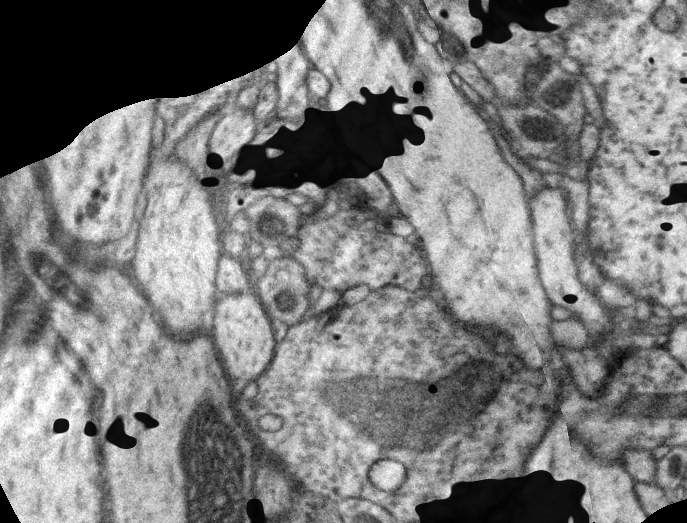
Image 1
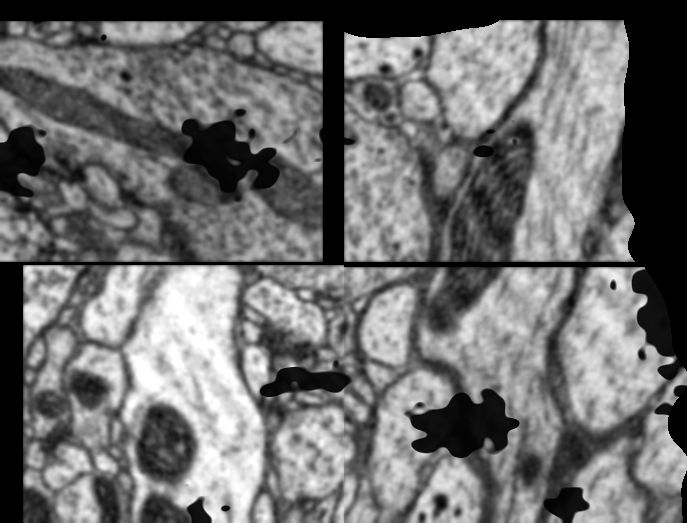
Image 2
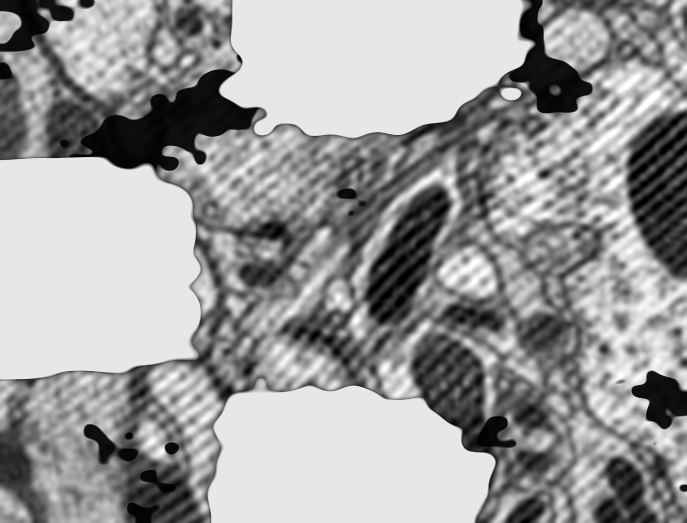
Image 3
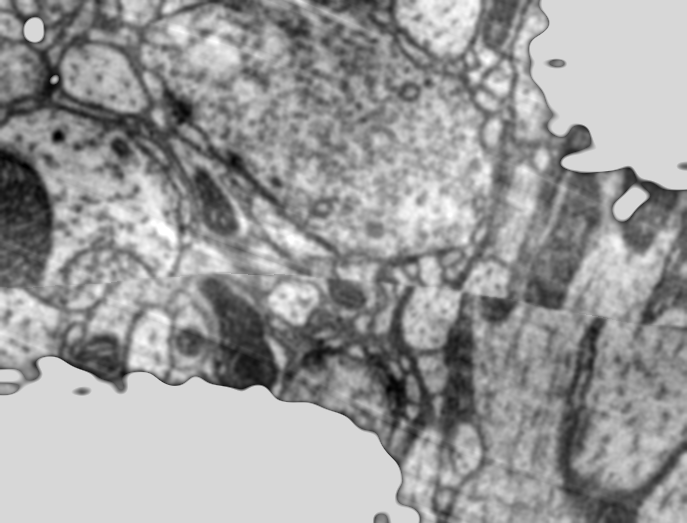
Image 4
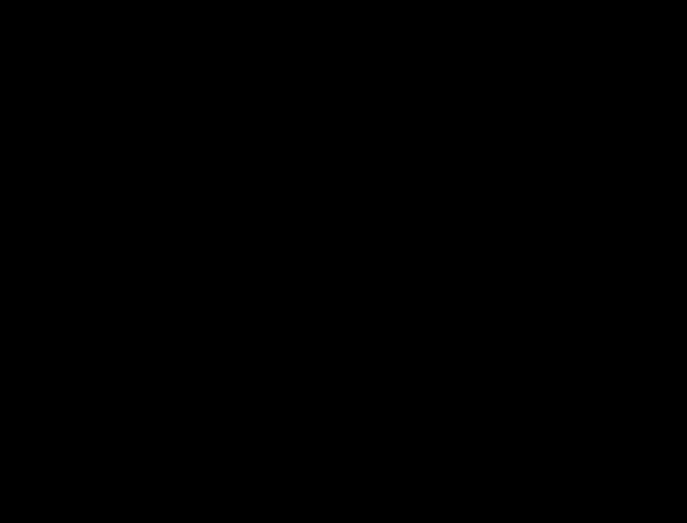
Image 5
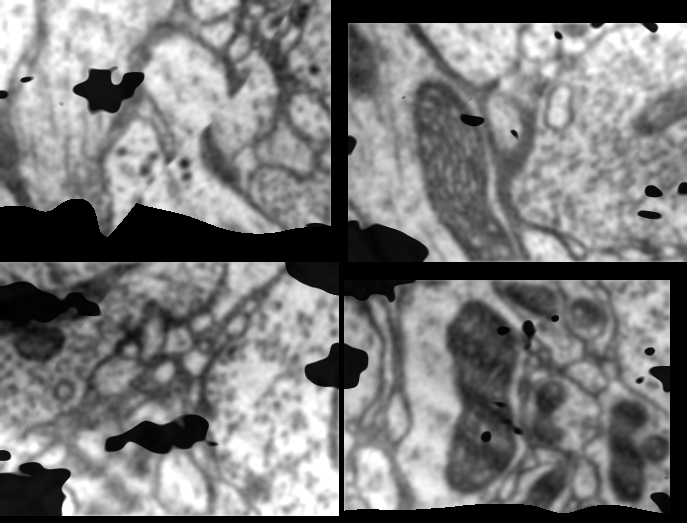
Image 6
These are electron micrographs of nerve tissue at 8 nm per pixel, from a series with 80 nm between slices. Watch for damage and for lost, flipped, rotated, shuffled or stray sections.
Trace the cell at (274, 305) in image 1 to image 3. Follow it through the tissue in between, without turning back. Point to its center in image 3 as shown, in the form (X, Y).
(244, 275)

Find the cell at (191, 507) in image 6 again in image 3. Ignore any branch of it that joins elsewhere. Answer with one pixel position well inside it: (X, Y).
(467, 271)

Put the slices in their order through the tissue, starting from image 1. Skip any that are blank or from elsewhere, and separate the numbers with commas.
1, 2, 6, 3, 4

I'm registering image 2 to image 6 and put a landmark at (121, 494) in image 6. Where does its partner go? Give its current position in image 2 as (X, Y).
(185, 341)

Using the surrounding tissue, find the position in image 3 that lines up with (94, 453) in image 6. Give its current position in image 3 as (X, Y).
(369, 246)

